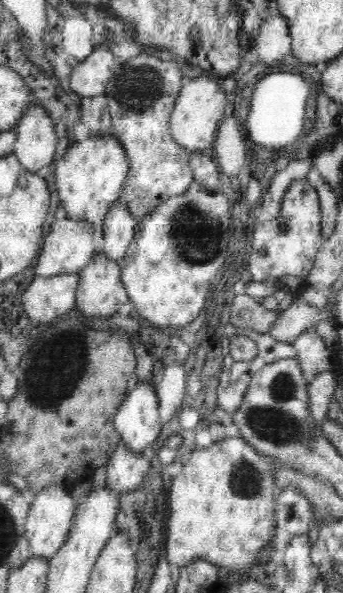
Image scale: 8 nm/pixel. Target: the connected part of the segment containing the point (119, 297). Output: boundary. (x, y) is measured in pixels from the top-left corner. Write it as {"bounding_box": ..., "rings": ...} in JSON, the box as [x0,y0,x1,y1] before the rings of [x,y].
{"bounding_box":[74,253,129,319],"rings":[[[96,253],[92,261],[83,267],[79,273],[76,303],[74,311],[79,311],[79,319],[87,317],[92,319],[107,319],[113,317],[121,309],[121,305],[129,302],[129,295],[126,293],[122,283],[122,271],[118,261],[107,259],[102,253]]]}

